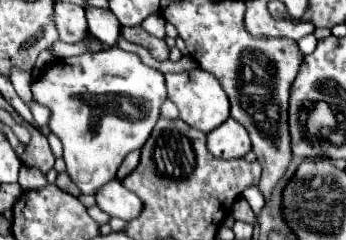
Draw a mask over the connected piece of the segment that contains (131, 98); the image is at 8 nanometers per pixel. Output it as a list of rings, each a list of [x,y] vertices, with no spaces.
[[[105,48],[99,52],[87,52],[75,58],[59,60],[47,72],[37,76],[31,92],[37,104],[51,110],[49,128],[63,142],[67,174],[83,194],[93,194],[101,184],[115,178],[121,160],[145,144],[159,120],[161,104],[167,100],[163,74],[143,64],[137,54],[125,52],[121,48]]]

